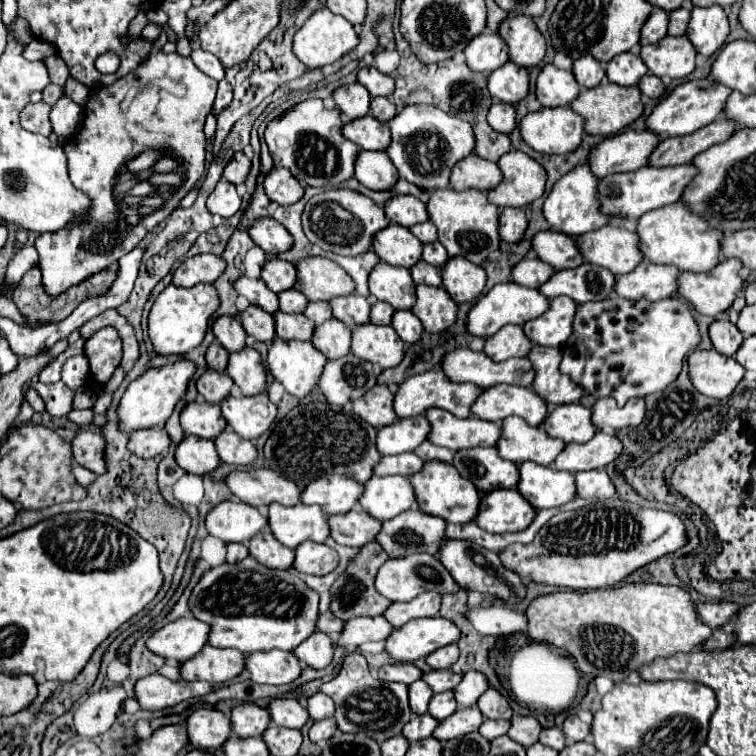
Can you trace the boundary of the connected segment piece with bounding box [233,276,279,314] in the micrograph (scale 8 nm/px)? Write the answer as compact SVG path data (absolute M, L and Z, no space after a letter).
M241 276L233 282L233 288L237 294L245 296L251 304L263 308L265 312L273 314L277 308L279 308L279 302L277 302L277 294L271 292L267 288L267 284L261 280L261 278L249 278L249 276Z

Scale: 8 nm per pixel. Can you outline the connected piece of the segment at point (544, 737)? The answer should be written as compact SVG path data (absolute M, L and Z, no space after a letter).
M543 728L539 742L553 748L553 750L563 750L565 746L565 736L561 732L561 728Z

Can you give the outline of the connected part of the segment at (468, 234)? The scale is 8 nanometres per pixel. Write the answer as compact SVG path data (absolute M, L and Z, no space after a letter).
M453 188L435 190L427 202L429 220L439 230L439 242L445 246L449 256L465 256L467 260L481 264L489 258L489 254L499 250L499 208L487 200L485 192L479 190L463 190L457 192Z

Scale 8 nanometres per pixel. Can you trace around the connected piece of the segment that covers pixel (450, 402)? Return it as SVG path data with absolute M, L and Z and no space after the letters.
M429 370L429 372L423 372L423 374L411 376L403 384L399 384L399 388L395 392L393 406L395 406L395 414L399 418L419 416L431 406L443 408L443 410L455 414L457 418L469 418L471 416L469 408L475 402L475 396L479 396L479 390L481 388L475 388L475 384L455 384L455 382L447 380L441 370Z

